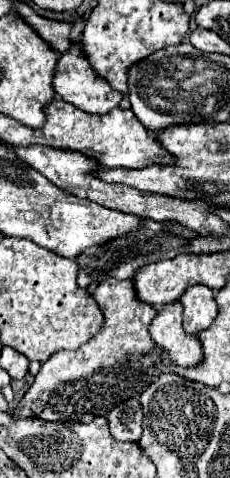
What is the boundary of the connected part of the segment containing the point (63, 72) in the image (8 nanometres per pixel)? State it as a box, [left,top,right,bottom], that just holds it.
[53,16,123,114]

